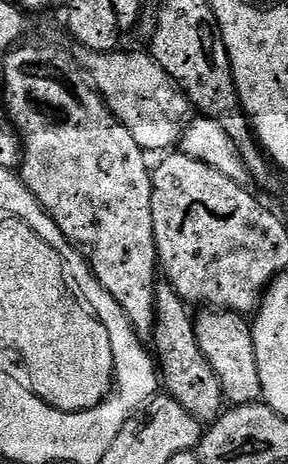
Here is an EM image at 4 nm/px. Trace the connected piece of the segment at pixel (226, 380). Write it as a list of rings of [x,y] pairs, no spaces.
[[[233,310],[210,311],[214,312],[197,313],[194,329],[200,342],[200,350],[204,350],[204,358],[208,358],[225,399],[234,406],[259,403],[262,400],[262,387],[260,370],[256,366],[256,346],[251,321]]]

